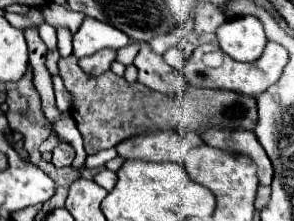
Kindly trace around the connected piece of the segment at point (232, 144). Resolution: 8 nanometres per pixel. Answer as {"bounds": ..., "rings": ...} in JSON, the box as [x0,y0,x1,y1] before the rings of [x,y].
{"bounds":[203,127,273,185],"rings":[[[211,127],[203,133],[203,141],[211,147],[219,147],[223,151],[233,151],[233,153],[251,157],[259,167],[261,185],[271,185],[271,179],[273,179],[271,161],[251,131],[241,131],[241,129],[227,131],[227,129],[213,129]]]}

